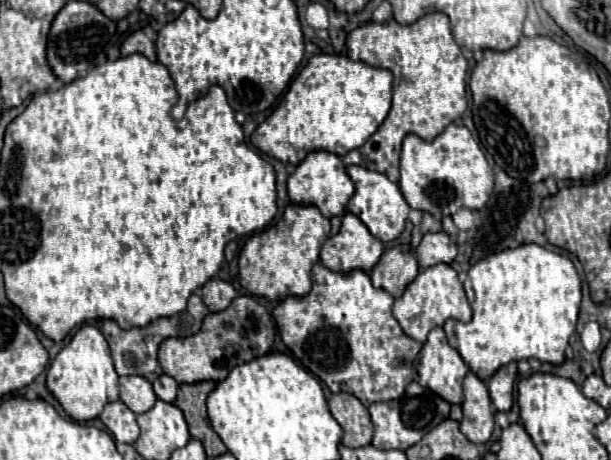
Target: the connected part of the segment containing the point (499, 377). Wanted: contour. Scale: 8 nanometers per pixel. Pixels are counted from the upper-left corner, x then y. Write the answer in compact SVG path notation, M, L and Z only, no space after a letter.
M517 362L501 366L489 378L489 394L499 412L507 412L513 404L513 386L517 378Z

